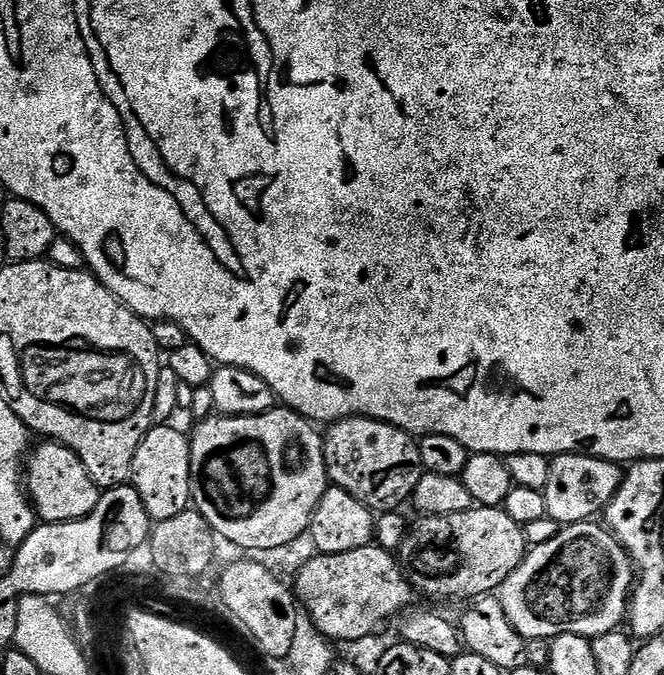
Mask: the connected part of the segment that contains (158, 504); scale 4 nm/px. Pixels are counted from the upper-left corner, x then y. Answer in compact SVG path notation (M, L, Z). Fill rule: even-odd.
M153 426L138 446L132 463L131 483L156 522L187 509L192 500L192 446L187 435L172 427Z

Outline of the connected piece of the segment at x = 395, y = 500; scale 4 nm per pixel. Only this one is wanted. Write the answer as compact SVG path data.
M347 416L345 420L338 420L327 425L328 432L323 433L324 438L324 457L326 458L326 470L328 471L329 481L335 487L346 490L346 494L350 494L358 502L362 502L367 508L371 508L373 513L379 514L382 512L395 512L403 509L403 504L407 505L411 501L414 490L418 486L420 479L424 477L425 471L422 466L422 454L417 437L411 436L406 430L402 430L393 424L387 424L381 420L375 420L369 416Z

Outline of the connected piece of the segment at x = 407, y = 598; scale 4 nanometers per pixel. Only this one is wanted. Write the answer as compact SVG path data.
M379 546L350 550L346 554L317 554L300 568L298 579L303 611L313 619L321 635L332 642L364 640L374 635L391 616L399 617L413 607L414 589L403 567L393 553Z

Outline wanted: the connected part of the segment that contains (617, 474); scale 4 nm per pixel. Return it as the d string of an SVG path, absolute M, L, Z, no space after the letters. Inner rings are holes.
M566 452L562 456L551 457L551 461L550 478L543 490L545 514L547 519L561 526L583 524L599 517L614 494L618 494L624 480L621 465L615 460Z

